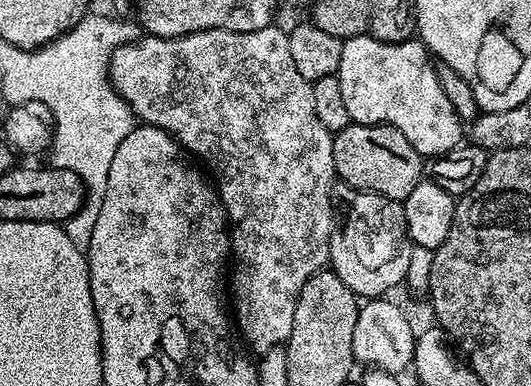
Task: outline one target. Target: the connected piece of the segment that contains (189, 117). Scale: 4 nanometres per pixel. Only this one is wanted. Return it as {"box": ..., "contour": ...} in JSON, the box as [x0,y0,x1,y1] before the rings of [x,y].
{"box":[108,26,338,354],"contour":[[[269,26],[249,32],[206,30],[178,38],[158,38],[144,34],[133,40],[131,44],[123,44],[122,47],[117,48],[112,55],[112,61],[108,63],[108,75],[112,87],[130,105],[132,115],[137,121],[166,130],[178,141],[185,153],[193,157],[201,156],[208,163],[207,171],[210,176],[212,171],[211,179],[214,181],[216,191],[220,193],[220,201],[224,203],[230,225],[230,256],[234,261],[230,268],[230,308],[234,313],[234,324],[243,343],[256,354],[268,352],[272,347],[287,345],[290,330],[294,326],[294,306],[298,306],[298,294],[302,286],[306,286],[309,278],[328,264],[330,234],[334,230],[334,185],[338,180],[332,149],[333,133],[328,132],[326,126],[322,126],[318,114],[314,111],[311,83],[306,78],[302,78],[302,74],[298,74],[298,70],[294,67],[287,31],[283,27],[281,29],[276,27]]]}

